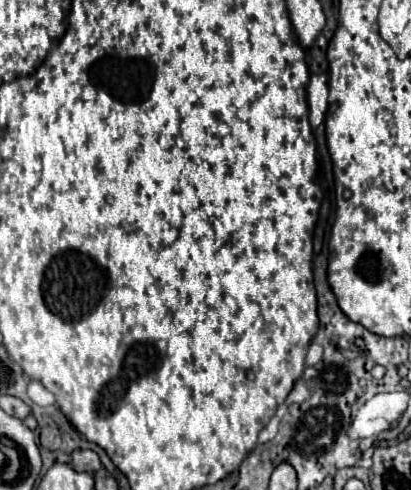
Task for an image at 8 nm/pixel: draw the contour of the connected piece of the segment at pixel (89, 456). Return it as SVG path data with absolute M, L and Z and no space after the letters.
M76 449L72 453L70 465L76 471L86 471L86 473L96 473L102 467L102 463L100 463L100 459L98 459L98 455L94 451L82 451L82 449Z

